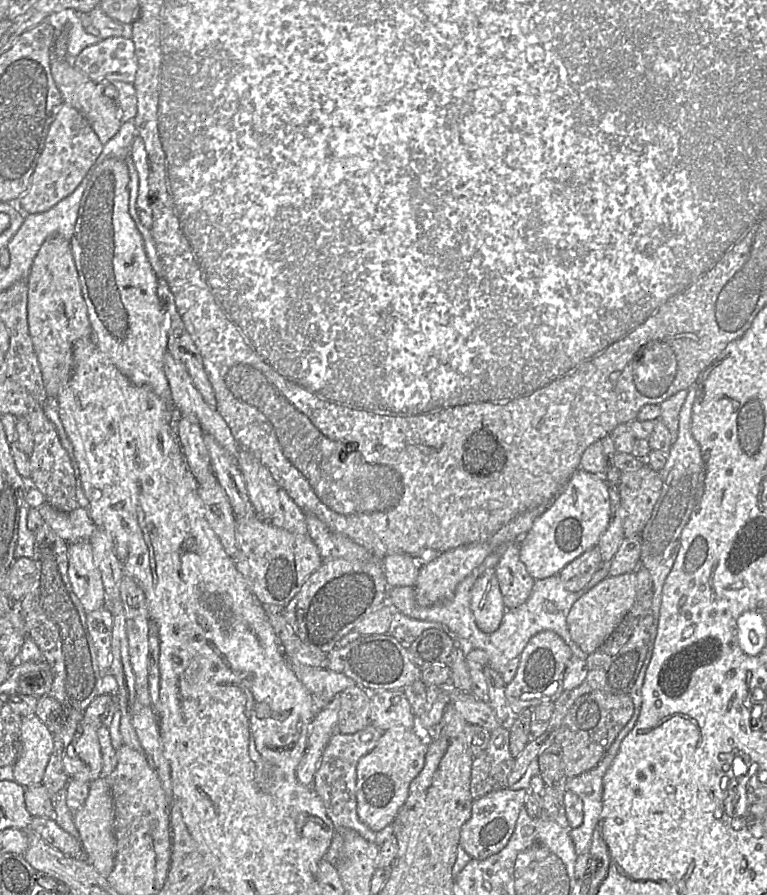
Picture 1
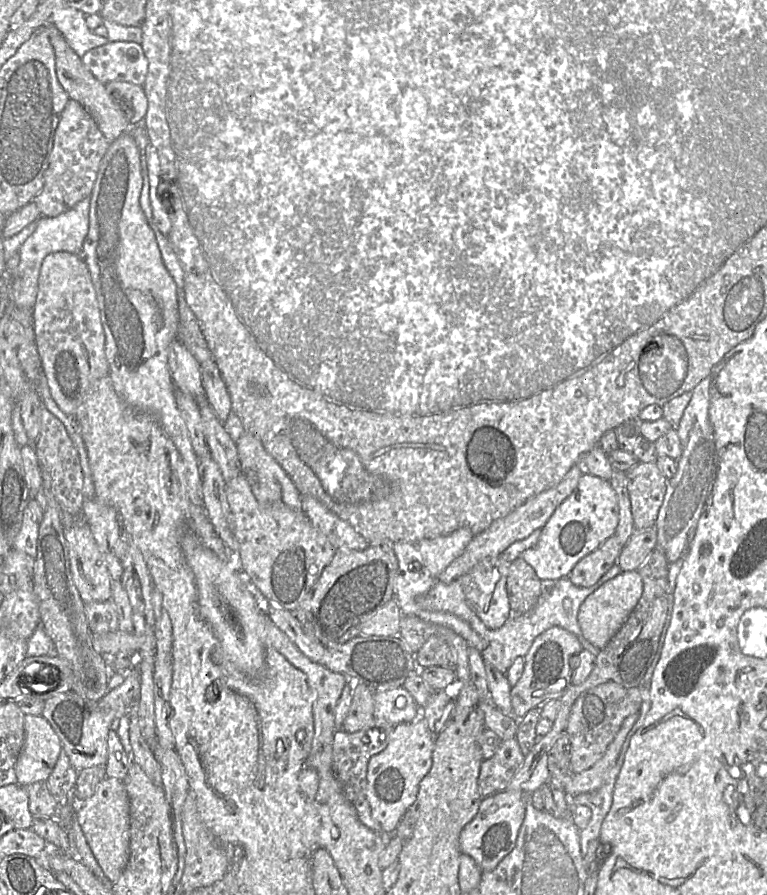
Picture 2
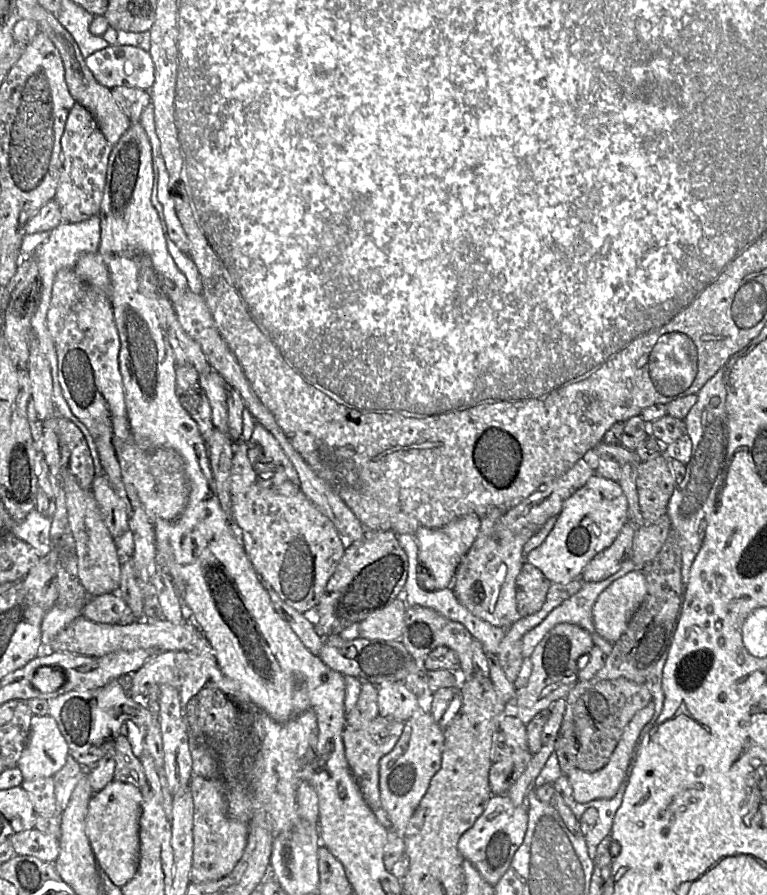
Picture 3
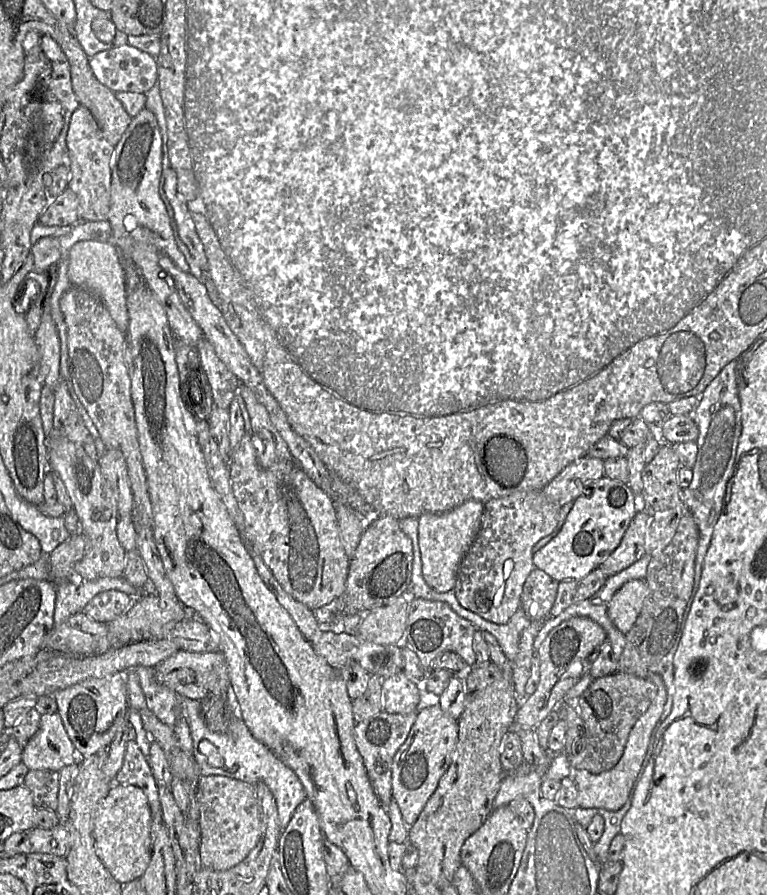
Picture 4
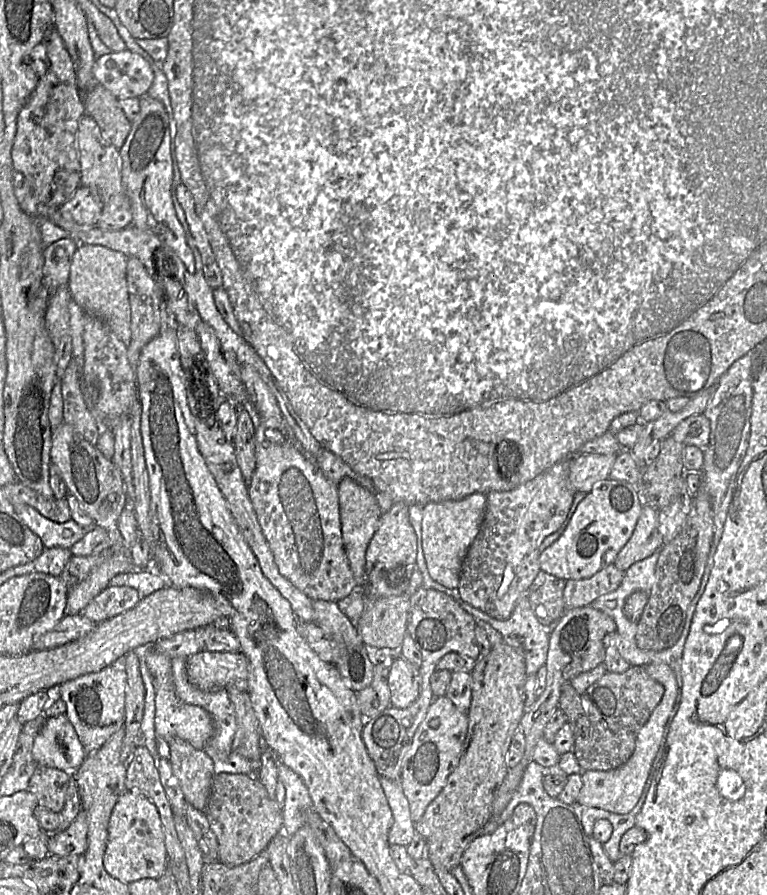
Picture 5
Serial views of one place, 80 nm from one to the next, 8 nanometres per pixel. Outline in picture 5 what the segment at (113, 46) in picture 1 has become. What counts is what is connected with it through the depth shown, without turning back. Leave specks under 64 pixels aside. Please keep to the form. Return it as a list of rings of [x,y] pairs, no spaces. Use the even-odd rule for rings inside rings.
[[[129,49],[98,57],[92,70],[96,81],[117,99],[147,95],[154,80],[150,63]]]

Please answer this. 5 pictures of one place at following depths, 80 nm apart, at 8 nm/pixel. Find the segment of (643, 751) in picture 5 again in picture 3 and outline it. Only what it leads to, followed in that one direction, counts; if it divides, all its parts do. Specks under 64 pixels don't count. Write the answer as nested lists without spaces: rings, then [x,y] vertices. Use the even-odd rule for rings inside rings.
[[[651,701],[644,709],[638,711],[626,726],[609,762],[595,772],[586,772],[574,768],[567,777],[573,789],[573,797],[578,803],[588,803],[595,799],[610,799],[614,797],[620,785],[627,780],[628,769],[635,754],[635,748],[639,742],[644,727],[653,719],[655,706]]]

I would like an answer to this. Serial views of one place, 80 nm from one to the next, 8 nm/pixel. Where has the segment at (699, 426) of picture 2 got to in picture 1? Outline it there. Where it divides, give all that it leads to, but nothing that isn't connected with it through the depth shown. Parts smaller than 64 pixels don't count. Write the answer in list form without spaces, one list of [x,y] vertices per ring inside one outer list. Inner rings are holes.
[[[690,393],[679,414],[677,439],[667,454],[667,462],[660,472],[662,479],[661,494],[652,514],[640,532],[640,566],[646,568],[653,581],[653,607],[659,610],[662,588],[670,573],[680,548],[681,533],[699,506],[705,490],[706,468],[699,444],[691,433],[692,407],[695,393]]]

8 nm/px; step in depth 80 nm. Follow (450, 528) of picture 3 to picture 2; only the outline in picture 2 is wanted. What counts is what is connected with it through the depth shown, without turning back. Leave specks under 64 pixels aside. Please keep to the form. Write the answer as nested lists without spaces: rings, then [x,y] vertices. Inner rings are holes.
[[[462,527],[445,536],[422,539],[415,545],[422,556],[423,565],[431,577],[437,579],[463,553],[473,537],[469,528]]]

